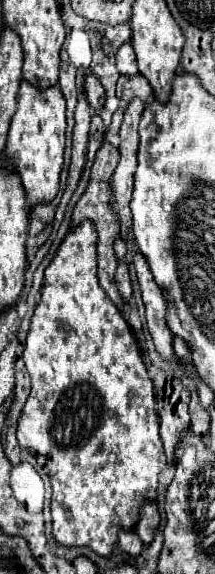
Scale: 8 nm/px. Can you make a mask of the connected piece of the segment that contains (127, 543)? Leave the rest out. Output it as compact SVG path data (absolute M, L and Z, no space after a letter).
M120 531L118 545L130 557L138 557L142 551L142 543L140 543L140 537L136 535L136 531Z

